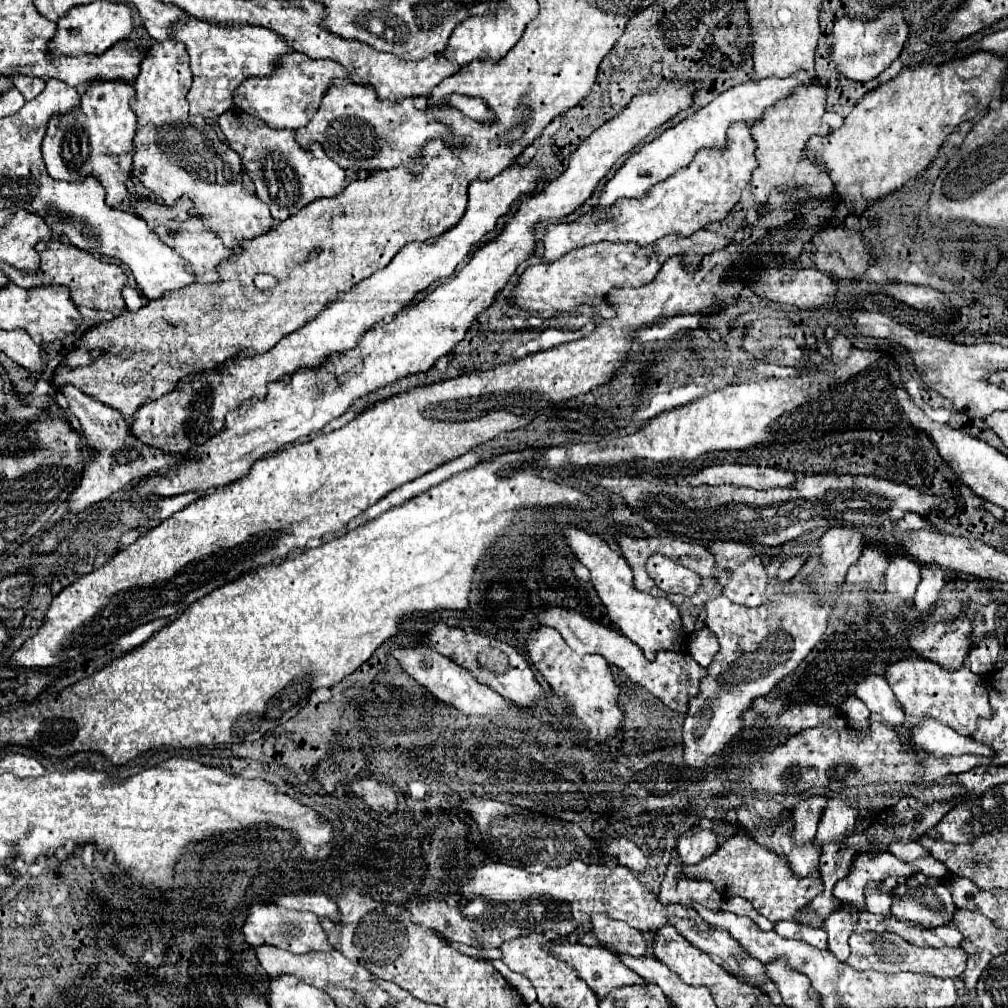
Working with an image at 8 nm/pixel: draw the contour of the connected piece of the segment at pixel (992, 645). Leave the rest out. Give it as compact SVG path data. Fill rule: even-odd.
M996 638L980 640L980 644L970 650L970 670L974 674L986 676L988 672L992 672L998 660L998 654L1000 654L1000 644Z

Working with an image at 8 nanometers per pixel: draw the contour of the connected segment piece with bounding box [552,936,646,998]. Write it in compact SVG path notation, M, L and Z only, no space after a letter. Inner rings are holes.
M560 936L552 942L552 954L576 968L580 978L586 980L586 984L600 998L604 998L614 988L646 984L644 978L636 976L636 972L626 968L610 950L604 950L602 946L584 946L580 942L572 944L568 936Z

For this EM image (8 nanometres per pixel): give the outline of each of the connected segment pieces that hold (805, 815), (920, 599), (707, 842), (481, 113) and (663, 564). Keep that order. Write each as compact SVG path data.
M812 796L804 802L800 802L800 806L792 814L794 820L796 820L796 826L794 826L794 832L792 832L794 842L802 844L802 842L808 842L808 840L814 840L818 822L824 814L824 808L826 808L824 796Z
M922 568L922 580L914 596L914 606L918 612L928 612L934 606L944 582L946 572L942 568Z
M698 830L694 834L682 836L682 840L678 842L680 860L684 864L696 864L704 856L710 856L714 850L718 850L718 842L714 838L716 834L712 830Z
M450 96L450 104L458 108L462 114L478 120L478 122L492 122L492 112L480 98L466 98L466 96Z
M652 554L646 564L648 576L654 584L666 594L682 594L694 596L696 588L700 586L700 576L690 568L684 568L662 554Z

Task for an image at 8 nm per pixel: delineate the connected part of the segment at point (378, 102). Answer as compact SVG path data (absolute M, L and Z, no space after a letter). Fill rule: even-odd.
M336 80L322 96L322 104L312 120L296 132L296 140L302 148L320 142L328 158L344 170L364 168L366 172L420 160L422 144L432 138L442 138L446 144L454 146L452 128L442 122L430 122L424 110L414 108L412 98L402 102L382 100L370 84L354 84L348 80Z

